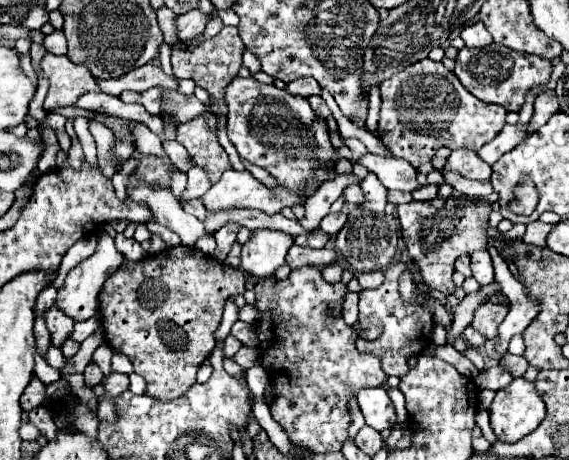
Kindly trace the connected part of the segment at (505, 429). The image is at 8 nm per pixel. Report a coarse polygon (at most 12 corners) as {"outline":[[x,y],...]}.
{"outline":[[524,377],[496,391],[490,423],[498,441],[532,433],[546,409]]}

